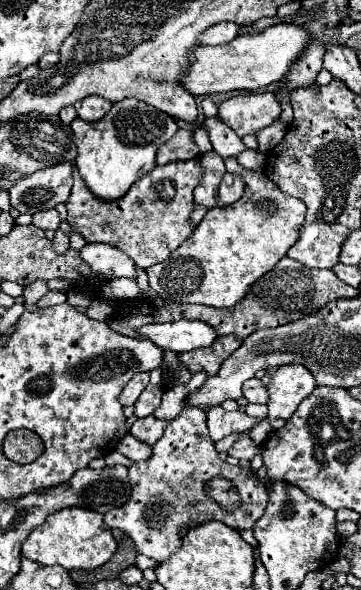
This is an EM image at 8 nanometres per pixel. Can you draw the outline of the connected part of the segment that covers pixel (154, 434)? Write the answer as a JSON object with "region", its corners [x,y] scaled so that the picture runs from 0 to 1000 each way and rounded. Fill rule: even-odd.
{"region":[[[416,703],[416,707],[382,710],[382,714],[360,724],[360,734],[366,734],[377,744],[410,751],[410,754],[427,754],[427,751],[454,737],[460,720],[465,720],[460,710],[438,710],[438,707]]]}

